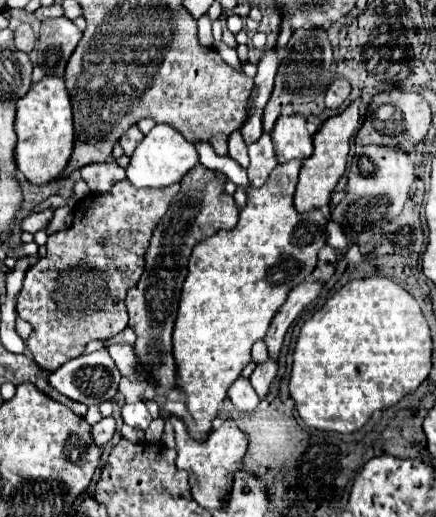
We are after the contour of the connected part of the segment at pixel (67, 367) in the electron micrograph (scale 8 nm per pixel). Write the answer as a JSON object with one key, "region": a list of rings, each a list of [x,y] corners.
{"region":[[[101,350],[101,354],[83,354],[79,358],[67,360],[55,372],[51,372],[51,376],[47,376],[49,386],[53,386],[57,392],[61,392],[67,398],[81,402],[85,406],[99,406],[101,402],[113,400],[119,380],[121,380],[121,374],[115,368],[111,356],[105,354],[105,350]]]}

